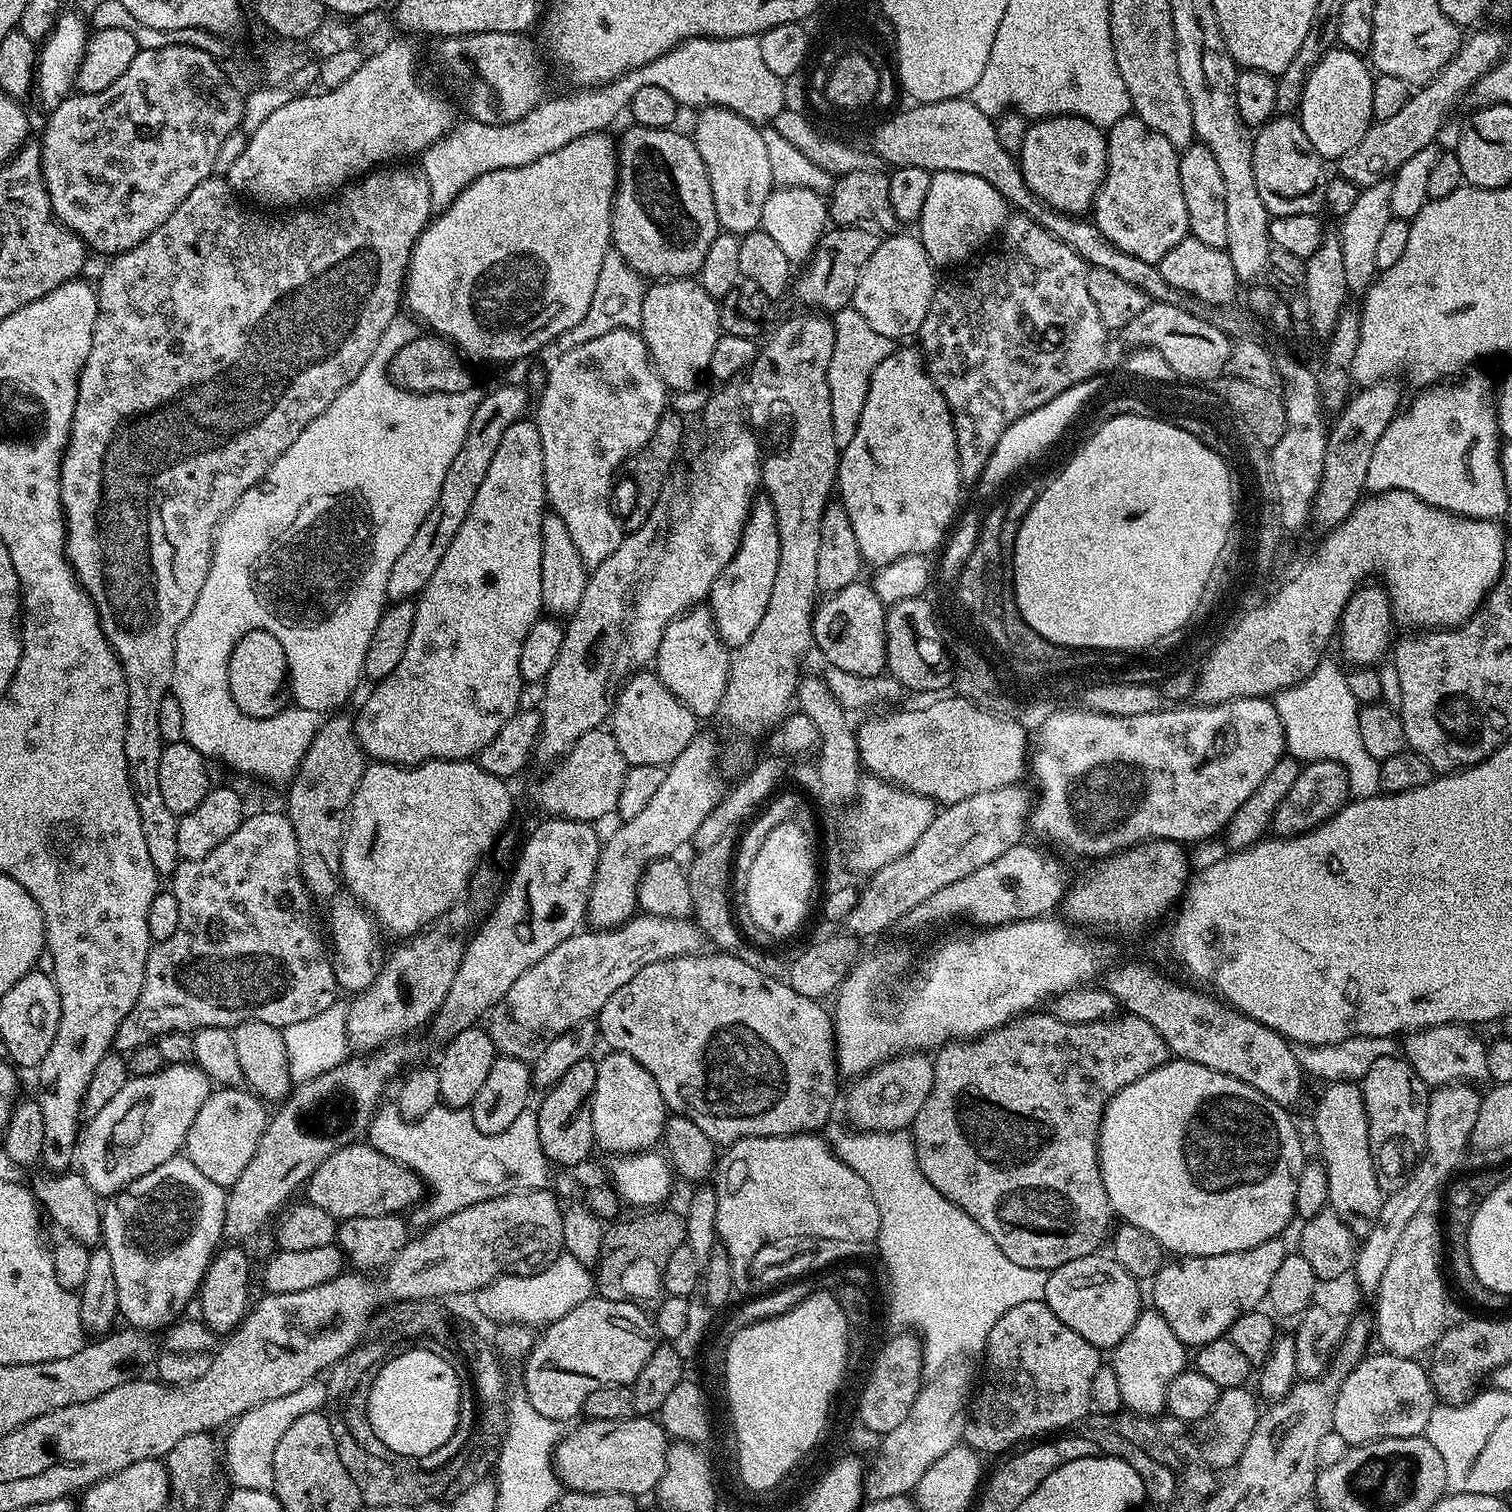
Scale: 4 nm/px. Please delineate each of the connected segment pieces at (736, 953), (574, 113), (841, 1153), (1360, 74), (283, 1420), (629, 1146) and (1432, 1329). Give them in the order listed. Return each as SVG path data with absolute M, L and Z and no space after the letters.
M739 825L729 826L721 837L709 845L709 848L696 852L693 860L687 865L687 885L690 887L692 916L699 927L704 931L705 937L719 947L725 955L737 957L746 962L754 970L761 971L767 977L783 979L787 975L787 963L780 957L762 952L748 946L741 940L739 934L733 930L734 924L730 918L730 904L728 902L728 888L732 883L734 870L734 857L736 846L739 843Z
M757 37L683 40L666 54L608 84L590 86L576 91L574 96L562 96L558 100L545 99L539 108L520 120L509 124L487 124L468 118L465 124L457 123L447 136L422 153L422 167L430 182L433 209L447 208L471 180L477 180L482 174L503 168L521 168L542 154L562 150L566 142L574 142L574 138L582 134L611 129L620 111L631 105L634 94L638 94L642 86L662 86L662 90L668 91L685 109L725 108L734 110L734 114L752 124L768 126L786 107L784 84L781 76L766 66Z
M836 1122L829 1123L826 1128L826 1139L834 1146L836 1157L854 1174L866 1178L866 1186L874 1194L874 1202L878 1206L880 1219L879 1259L891 1269L892 1284L894 1286L895 1321L921 1324L924 1327L926 1340L924 1341L923 1367L929 1373L935 1374L940 1369L947 1368L963 1352L983 1349L988 1342L990 1330L994 1330L994 1322L1006 1314L1006 1310L1014 1310L1021 1302L1038 1302L1046 1294L1048 1272L1042 1268L1027 1268L1018 1266L1018 1262L1010 1262L1006 1254L950 1198L942 1198L934 1186L922 1174L922 1166L918 1166L916 1147L912 1141L911 1131L894 1129L889 1132L868 1132L849 1130L843 1132Z
M1334 46L1308 71L1300 95L1298 119L1306 138L1325 161L1336 162L1342 154L1354 150L1366 130L1372 127L1372 82L1374 76L1359 52Z
M317 1378L307 1380L302 1386L298 1386L298 1390L294 1390L291 1394L282 1394L282 1398L270 1398L270 1402L262 1402L258 1406L254 1406L250 1410L246 1410L238 1419L227 1429L228 1437L225 1438L224 1444L222 1440L222 1468L228 1471L228 1476L233 1481L235 1487L245 1488L246 1490L269 1490L274 1482L274 1450L278 1447L278 1441L286 1435L286 1430L290 1430L290 1426L294 1422L298 1422L298 1418L302 1418L302 1414L310 1414L311 1412L319 1412L326 1404L326 1384L323 1379Z
M609 1051L607 1055L599 1057L592 1095L595 1147L615 1154L631 1154L659 1145L670 1113L658 1090L658 1082L630 1054Z
M1422 1210L1410 1218L1406 1230L1402 1230L1402 1238L1398 1238L1398 1246L1394 1246L1394 1255L1386 1266L1386 1274L1382 1274L1380 1287L1374 1293L1376 1299L1376 1320L1374 1316L1374 1336L1380 1339L1379 1347L1395 1356L1419 1357L1419 1352L1427 1353L1432 1345L1444 1333L1444 1276L1440 1273L1440 1236L1442 1240L1442 1224Z

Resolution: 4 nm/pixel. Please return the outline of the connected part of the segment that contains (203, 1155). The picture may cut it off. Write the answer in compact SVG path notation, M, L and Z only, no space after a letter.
M217 1087L206 1098L206 1102L202 1102L202 1110L198 1110L198 1115L190 1126L190 1134L186 1134L183 1155L190 1162L194 1162L194 1166L198 1166L198 1170L202 1170L202 1174L205 1178L210 1178L210 1182L225 1190L231 1188L234 1182L238 1182L238 1178L242 1178L242 1170L246 1170L250 1158L254 1158L254 1150L258 1150L258 1138L262 1138L270 1115L269 1109L264 1108L267 1108L265 1101L251 1090L243 1087Z

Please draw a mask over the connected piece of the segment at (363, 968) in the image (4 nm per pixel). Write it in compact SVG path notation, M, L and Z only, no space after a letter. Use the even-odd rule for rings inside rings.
M337 895L330 907L330 959L337 985L341 989L350 990L349 992L360 991L374 981L383 967L384 953L382 954L380 946L378 926L371 913L355 897Z

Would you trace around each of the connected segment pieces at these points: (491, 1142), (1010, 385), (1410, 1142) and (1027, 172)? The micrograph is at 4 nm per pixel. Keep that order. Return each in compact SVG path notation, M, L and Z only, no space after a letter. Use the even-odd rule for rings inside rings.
M395 1106L383 1108L373 1115L366 1129L367 1143L371 1144L374 1150L386 1154L386 1158L394 1158L394 1162L420 1175L426 1189L426 1199L419 1205L418 1210L421 1218L428 1220L427 1222L441 1220L466 1206L505 1196L507 1192L549 1187L550 1161L544 1157L542 1142L538 1138L538 1118L535 1111L526 1110L518 1114L518 1118L514 1118L514 1123L506 1126L502 1134L491 1136L482 1134L482 1130L474 1126L474 1118L468 1108L437 1106L422 1114L417 1120L407 1120Z
M1023 214L1009 215L1007 224L1004 225L991 248L992 252L985 251L979 259L960 270L965 270L965 272L960 272L949 280L941 279L937 283L934 294L930 298L930 310L926 310L926 318L922 318L922 326L918 333L918 341L920 340L918 348L923 355L928 376L938 386L942 398L946 398L948 409L952 411L954 438L958 446L960 479L965 485L970 484L970 486L977 483L983 470L986 469L986 462L989 461L995 446L998 445L998 440L1018 418L1038 410L1040 406L1045 406L1052 399L1058 398L1063 391L1078 386L1083 380L1088 380L1101 371L1099 368L1104 364L1104 355L1108 352L1108 336L1110 336L1109 329L1105 328L1102 318L1098 318L1098 310L1094 307L1094 301L1090 299L1090 289L1086 287L1089 265L1084 263L1081 256L1074 254L1070 246L1054 238L1054 234L1042 230L1038 222L1034 222L1029 216Z
M1399 1055L1379 1058L1358 1084L1368 1119L1368 1141L1378 1186L1385 1194L1398 1190L1416 1169L1426 1142L1426 1106L1429 1085L1418 1078Z
M1046 116L1029 123L1026 142L1018 154L1022 178L1032 193L1051 208L1066 212L1069 216L1080 216L1093 207L1096 195L1100 193L1100 183L1108 169L1108 138L1105 129L1094 126L1077 116Z

